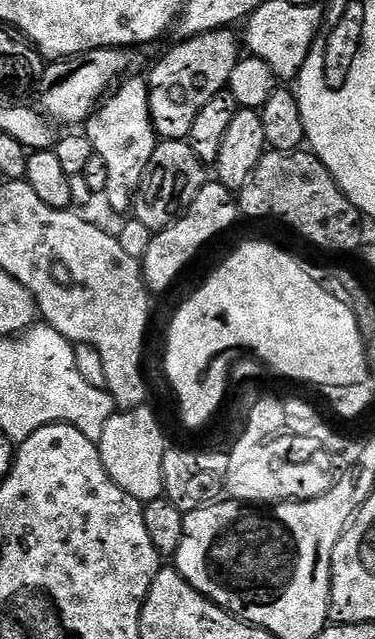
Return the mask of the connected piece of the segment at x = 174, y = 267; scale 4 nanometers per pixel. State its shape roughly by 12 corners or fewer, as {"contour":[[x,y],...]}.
{"contour":[[209,180],[142,262],[153,294],[238,218],[233,190]]}

